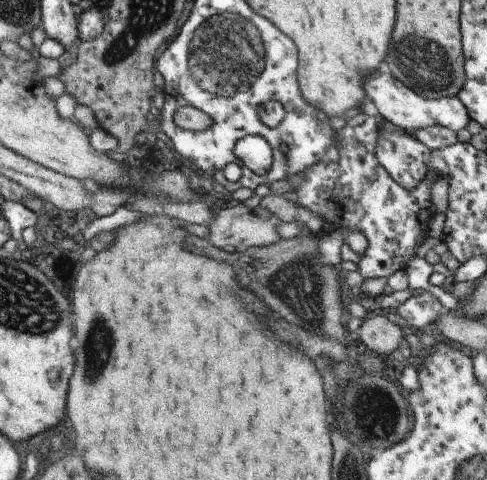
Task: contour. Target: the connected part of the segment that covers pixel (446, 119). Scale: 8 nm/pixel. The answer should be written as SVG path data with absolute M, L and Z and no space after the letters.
M376 72L376 76L368 76L368 80L364 82L363 87L365 96L368 96L374 102L384 120L402 127L407 132L418 131L421 128L434 125L448 127L454 132L458 132L465 129L470 121L466 105L457 96L425 99L423 96L416 94L411 88L406 88L404 84L400 84L390 74Z

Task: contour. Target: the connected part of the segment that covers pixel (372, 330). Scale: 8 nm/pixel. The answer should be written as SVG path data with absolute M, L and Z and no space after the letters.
M372 312L368 320L361 322L360 341L371 353L382 358L405 344L405 330L390 321L385 314Z

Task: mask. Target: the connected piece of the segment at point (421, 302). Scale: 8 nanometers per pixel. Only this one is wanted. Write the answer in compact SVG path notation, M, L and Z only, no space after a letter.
M422 291L398 307L399 313L410 324L408 331L419 333L427 322L434 322L438 316L444 316L450 309L443 306L438 298L429 291Z

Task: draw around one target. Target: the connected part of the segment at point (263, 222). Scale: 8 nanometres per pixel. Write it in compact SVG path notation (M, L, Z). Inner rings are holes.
M239 202L235 207L224 209L217 221L210 226L208 240L214 246L267 247L282 241L278 226L283 218L275 215L268 207L260 204L255 209Z

